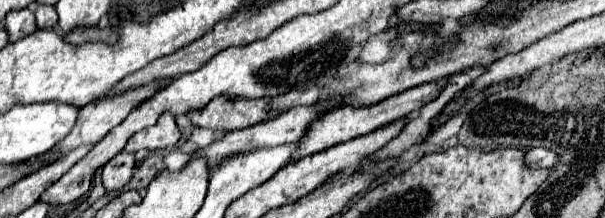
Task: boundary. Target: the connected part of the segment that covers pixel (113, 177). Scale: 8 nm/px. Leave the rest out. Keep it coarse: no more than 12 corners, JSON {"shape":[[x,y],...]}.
{"shape":[[118,153],[104,165],[102,185],[118,193],[134,175],[134,157]]}

